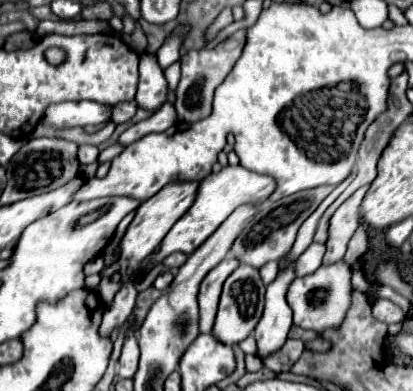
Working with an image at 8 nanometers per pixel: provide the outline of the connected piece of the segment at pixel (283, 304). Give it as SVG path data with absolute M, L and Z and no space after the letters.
M296 261L286 263L286 267L280 269L278 277L268 285L266 291L266 307L260 323L256 325L256 343L258 343L258 357L266 357L274 351L278 351L284 341L288 339L288 331L294 325L292 323L292 309L286 301L288 289L292 281L296 279L294 273Z

